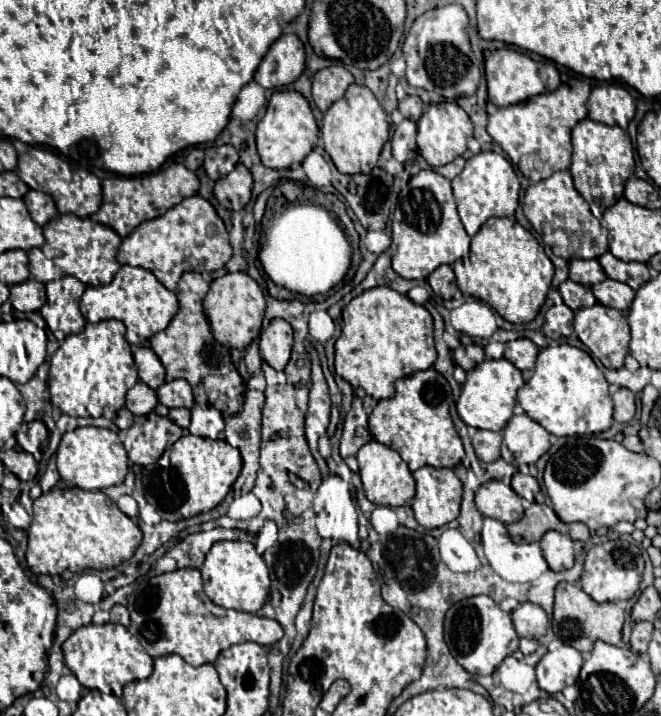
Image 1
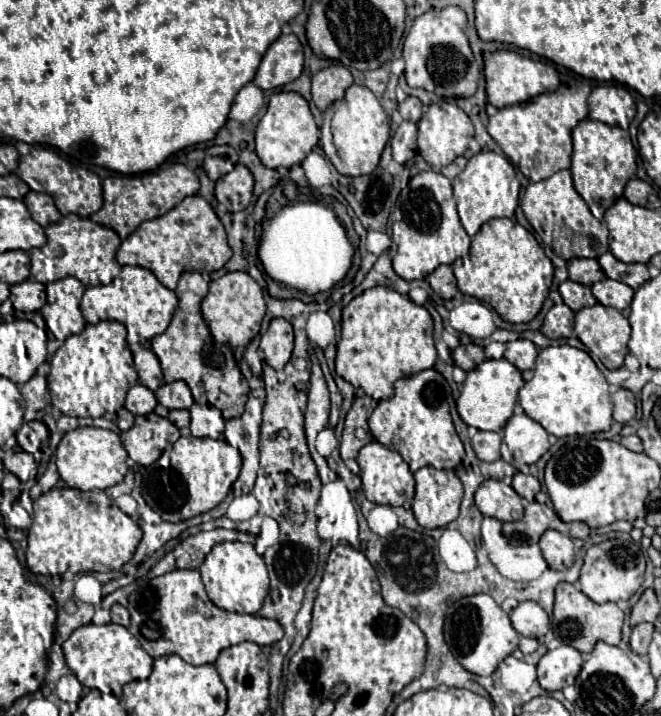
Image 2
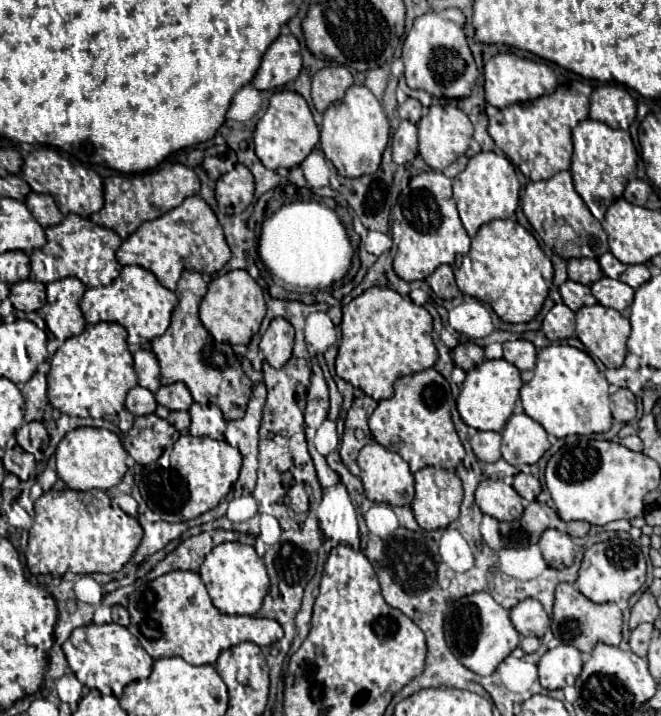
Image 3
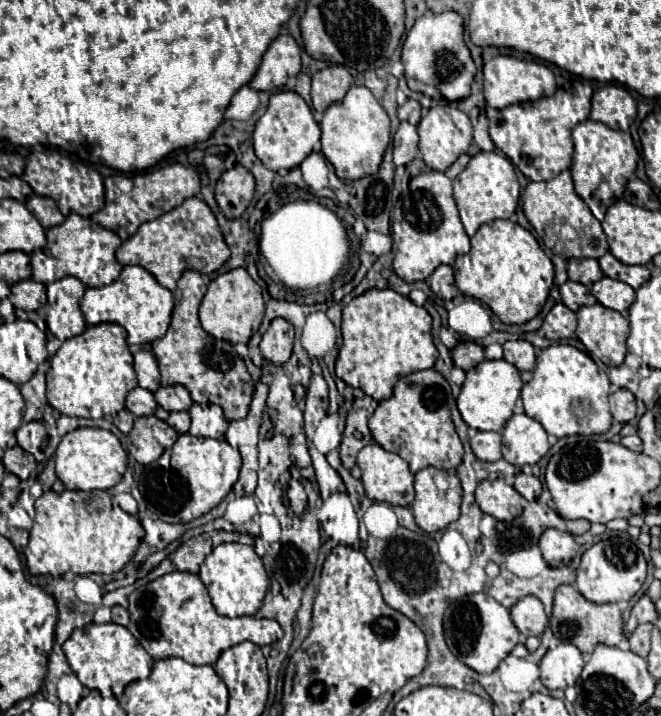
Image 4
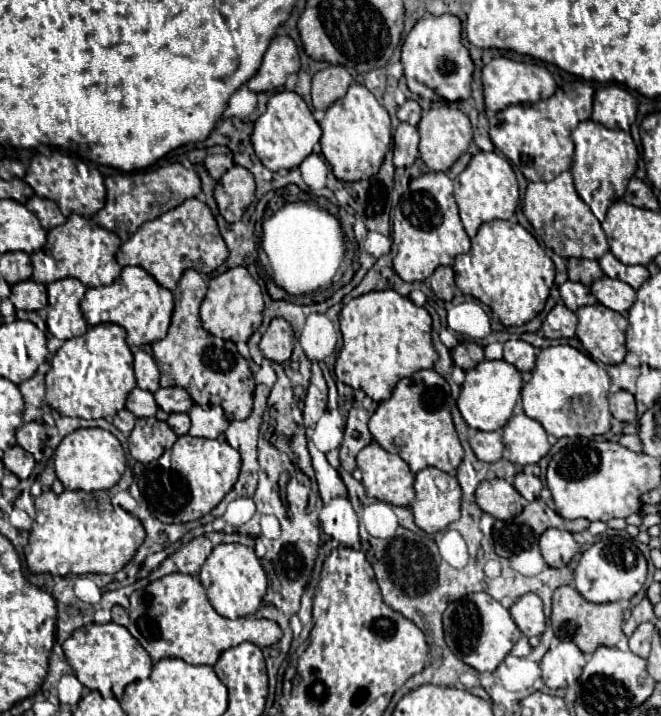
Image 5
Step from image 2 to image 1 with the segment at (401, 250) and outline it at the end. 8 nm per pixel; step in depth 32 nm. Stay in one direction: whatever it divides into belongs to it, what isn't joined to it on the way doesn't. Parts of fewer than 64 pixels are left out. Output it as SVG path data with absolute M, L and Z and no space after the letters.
M422 170L410 178L408 188L408 196L396 206L392 214L391 238L396 244L392 268L406 280L424 280L438 266L466 258L470 252L470 236L460 224L448 178L434 170Z

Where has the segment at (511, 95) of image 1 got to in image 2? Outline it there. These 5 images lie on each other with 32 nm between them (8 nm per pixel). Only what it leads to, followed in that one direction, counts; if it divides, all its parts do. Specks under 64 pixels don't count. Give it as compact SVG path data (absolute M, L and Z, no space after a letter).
M500 50L494 52L484 66L484 78L486 78L486 96L488 102L496 108L504 108L510 104L518 104L518 102L526 102L534 96L546 94L546 92L554 92L560 84L558 74L554 70L552 64L546 62L536 62L532 58L520 56L516 52L510 50Z

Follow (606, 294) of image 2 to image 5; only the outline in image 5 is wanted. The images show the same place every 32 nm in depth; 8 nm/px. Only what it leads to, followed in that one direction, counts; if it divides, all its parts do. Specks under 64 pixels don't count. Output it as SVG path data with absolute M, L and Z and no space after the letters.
M600 278L598 282L592 284L592 294L598 298L598 302L610 310L616 310L620 314L628 312L630 306L636 302L636 292L632 286L628 286L622 280L614 278Z

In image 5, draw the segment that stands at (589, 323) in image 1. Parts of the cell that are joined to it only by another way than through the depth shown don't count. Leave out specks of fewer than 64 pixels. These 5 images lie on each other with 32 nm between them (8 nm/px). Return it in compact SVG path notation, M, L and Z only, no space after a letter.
M602 304L584 306L576 314L576 336L580 338L584 350L602 364L620 364L626 356L624 334L628 320Z

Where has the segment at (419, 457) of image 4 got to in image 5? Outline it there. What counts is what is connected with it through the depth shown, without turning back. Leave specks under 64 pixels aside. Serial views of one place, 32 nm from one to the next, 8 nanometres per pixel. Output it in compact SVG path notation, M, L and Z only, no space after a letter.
M420 370L410 378L402 378L390 400L380 402L370 418L370 432L374 440L390 454L398 454L412 472L434 466L442 472L454 472L462 458L464 448L456 436L450 406L448 406L450 386L434 370Z

